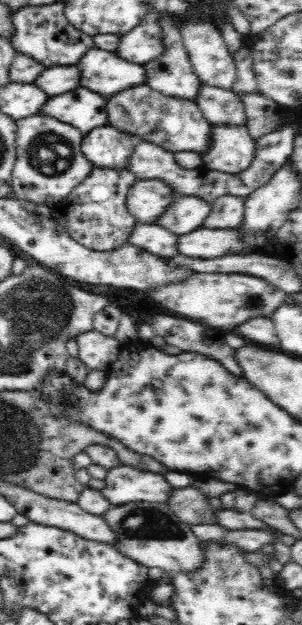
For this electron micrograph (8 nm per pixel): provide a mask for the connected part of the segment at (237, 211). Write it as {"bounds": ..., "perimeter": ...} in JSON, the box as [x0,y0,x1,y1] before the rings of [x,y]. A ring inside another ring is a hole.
{"bounds":[204,195,244,229],"perimeter":[[[222,195],[211,203],[212,212],[204,220],[204,228],[238,229],[244,220],[243,196]]]}

